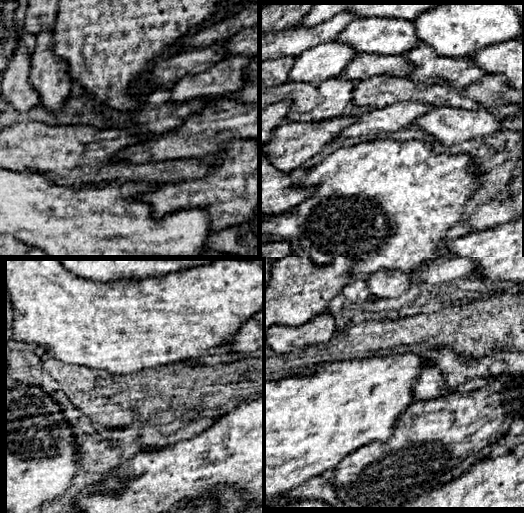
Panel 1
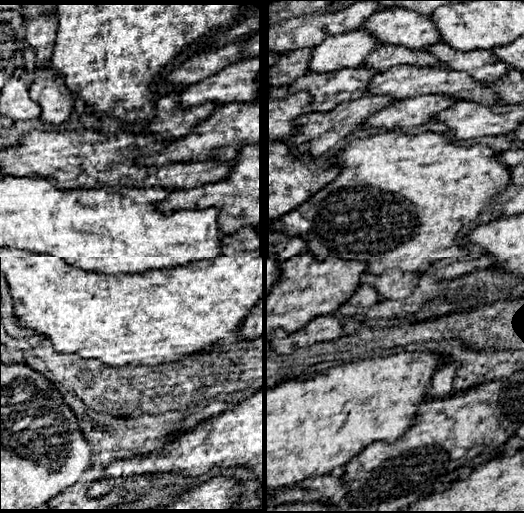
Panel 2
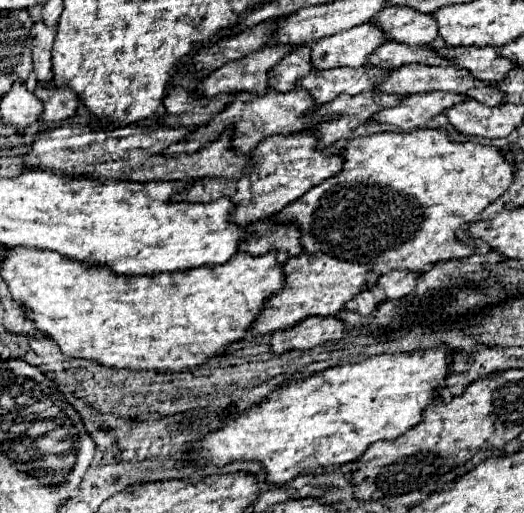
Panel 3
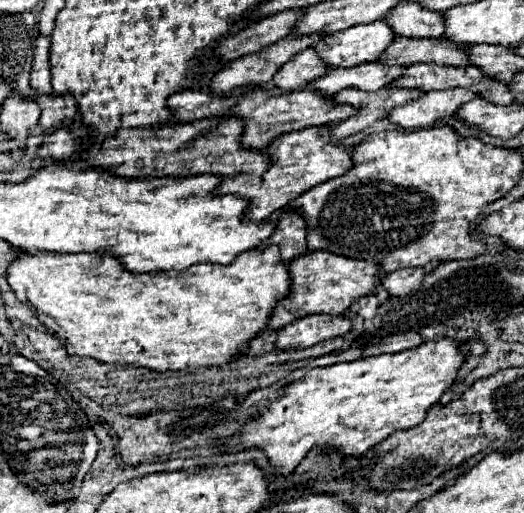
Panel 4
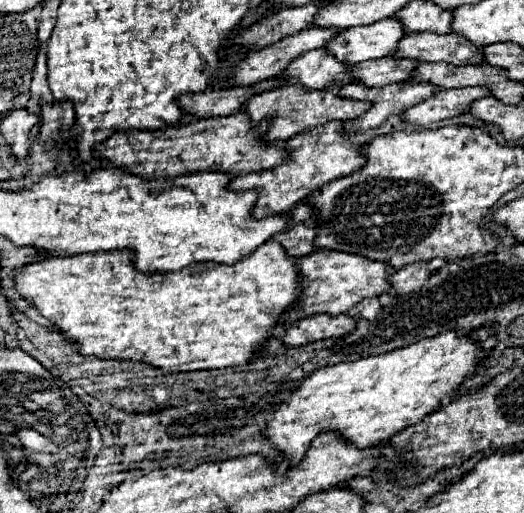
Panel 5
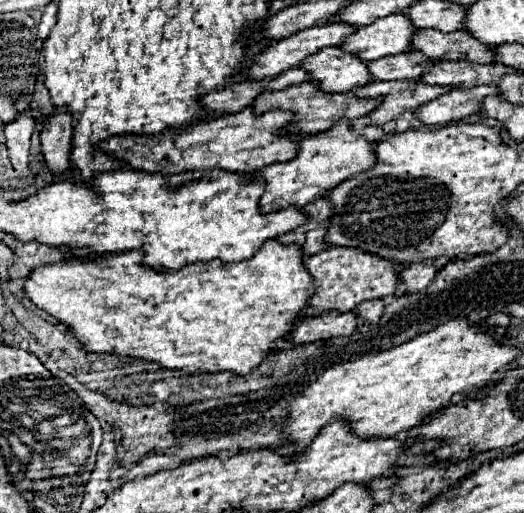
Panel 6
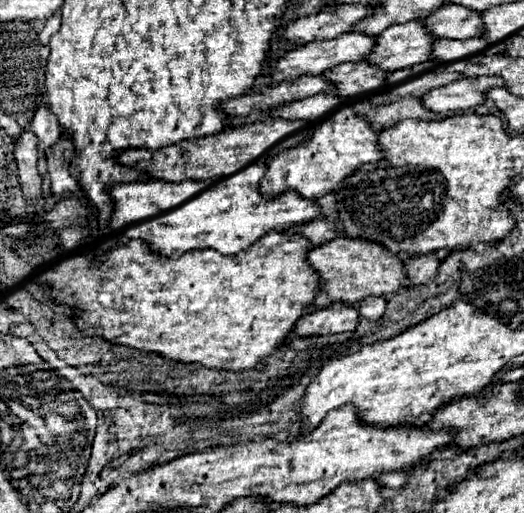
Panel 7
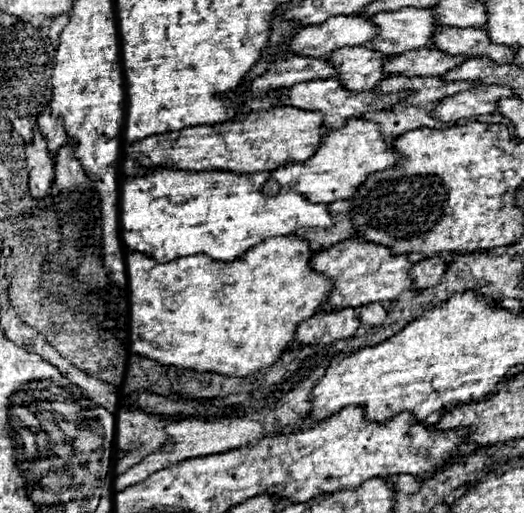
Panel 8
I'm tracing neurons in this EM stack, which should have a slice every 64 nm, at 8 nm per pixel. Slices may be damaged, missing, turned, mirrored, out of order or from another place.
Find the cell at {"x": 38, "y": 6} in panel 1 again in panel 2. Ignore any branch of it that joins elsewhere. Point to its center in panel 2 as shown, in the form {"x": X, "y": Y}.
{"x": 41, "y": 33}

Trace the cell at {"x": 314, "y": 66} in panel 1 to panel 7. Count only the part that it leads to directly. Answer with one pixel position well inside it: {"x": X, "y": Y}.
{"x": 402, "y": 46}

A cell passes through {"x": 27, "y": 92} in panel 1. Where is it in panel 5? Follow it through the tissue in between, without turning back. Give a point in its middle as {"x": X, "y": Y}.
{"x": 16, "y": 126}

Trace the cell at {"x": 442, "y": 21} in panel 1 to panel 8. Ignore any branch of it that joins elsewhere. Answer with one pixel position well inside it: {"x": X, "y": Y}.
{"x": 522, "y": 19}

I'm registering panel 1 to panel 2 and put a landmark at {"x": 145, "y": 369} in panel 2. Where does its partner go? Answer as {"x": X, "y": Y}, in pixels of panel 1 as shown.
{"x": 150, "y": 377}

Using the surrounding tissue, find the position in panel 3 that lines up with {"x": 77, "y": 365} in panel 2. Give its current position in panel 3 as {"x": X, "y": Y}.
{"x": 76, "y": 369}

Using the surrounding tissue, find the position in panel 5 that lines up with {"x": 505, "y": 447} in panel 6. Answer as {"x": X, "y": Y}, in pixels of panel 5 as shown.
{"x": 505, "y": 447}

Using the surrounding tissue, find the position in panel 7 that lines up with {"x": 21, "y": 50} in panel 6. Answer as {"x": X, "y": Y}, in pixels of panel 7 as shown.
{"x": 25, "y": 57}

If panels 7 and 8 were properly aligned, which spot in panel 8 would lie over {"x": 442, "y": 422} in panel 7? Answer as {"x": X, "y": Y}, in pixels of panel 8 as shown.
{"x": 440, "y": 427}

